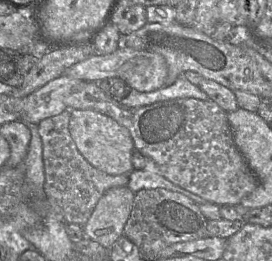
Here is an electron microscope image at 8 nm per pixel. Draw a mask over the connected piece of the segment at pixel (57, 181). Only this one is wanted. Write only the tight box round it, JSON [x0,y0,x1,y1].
[38,109,128,226]

